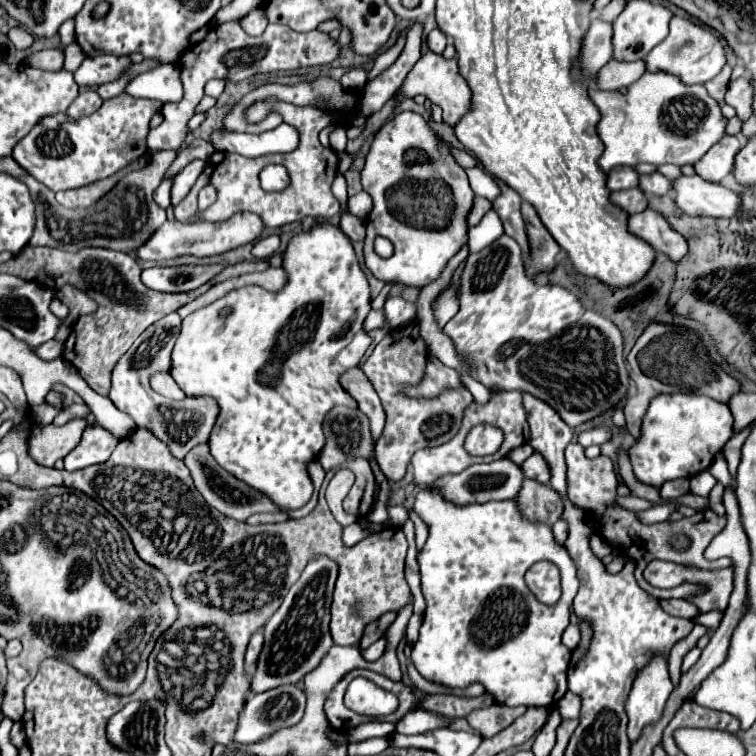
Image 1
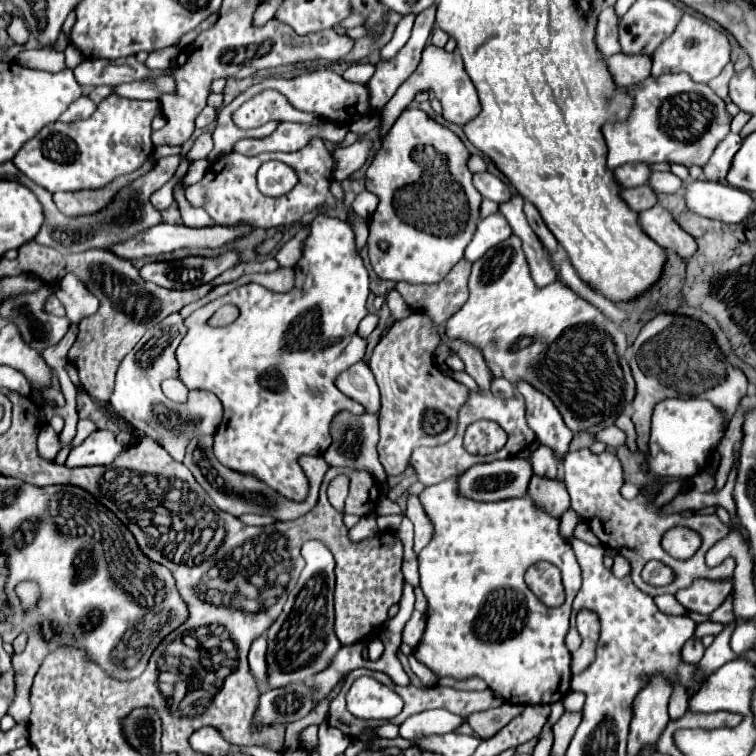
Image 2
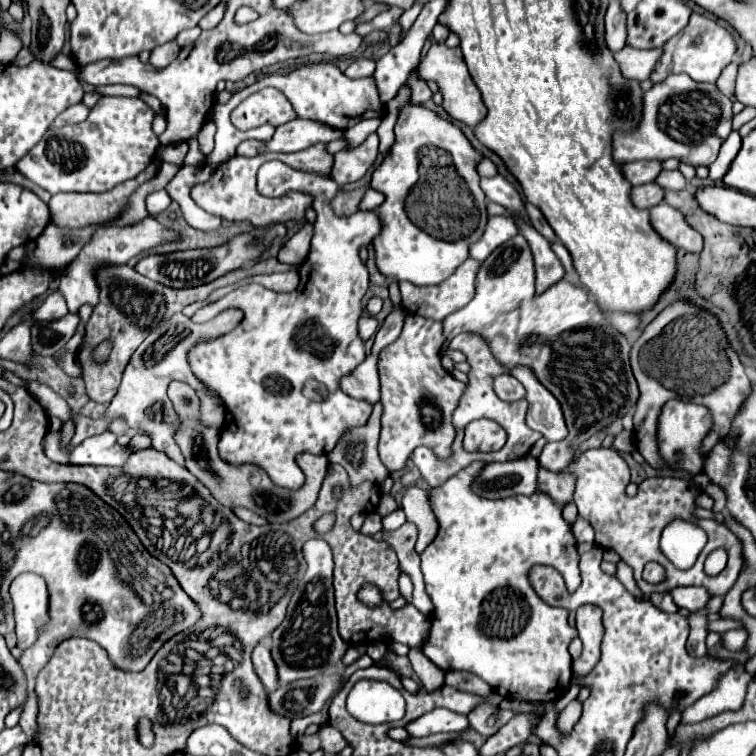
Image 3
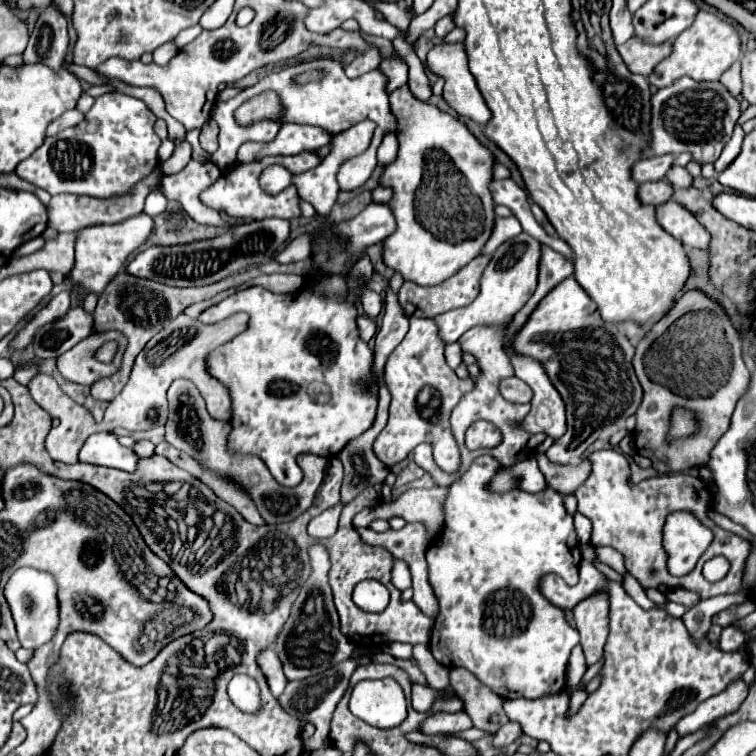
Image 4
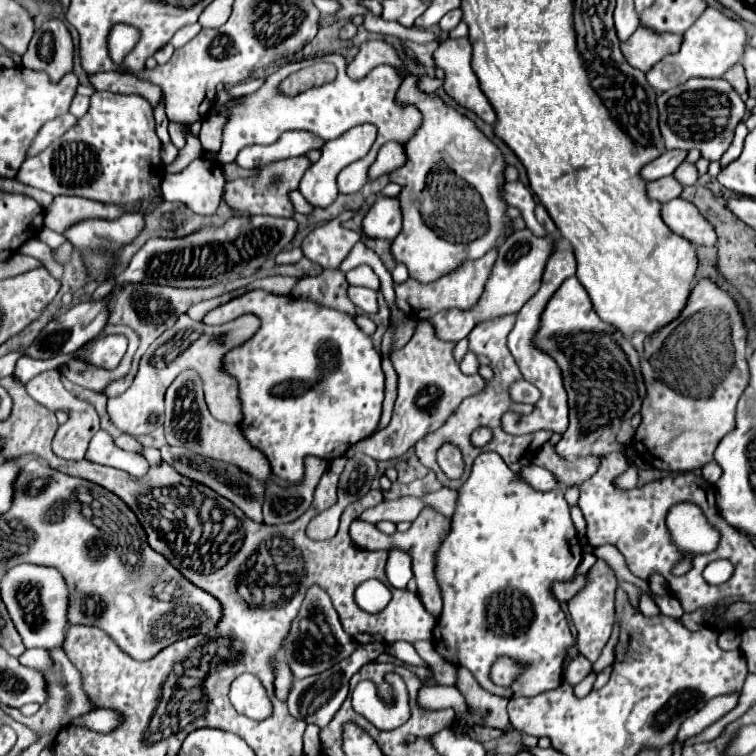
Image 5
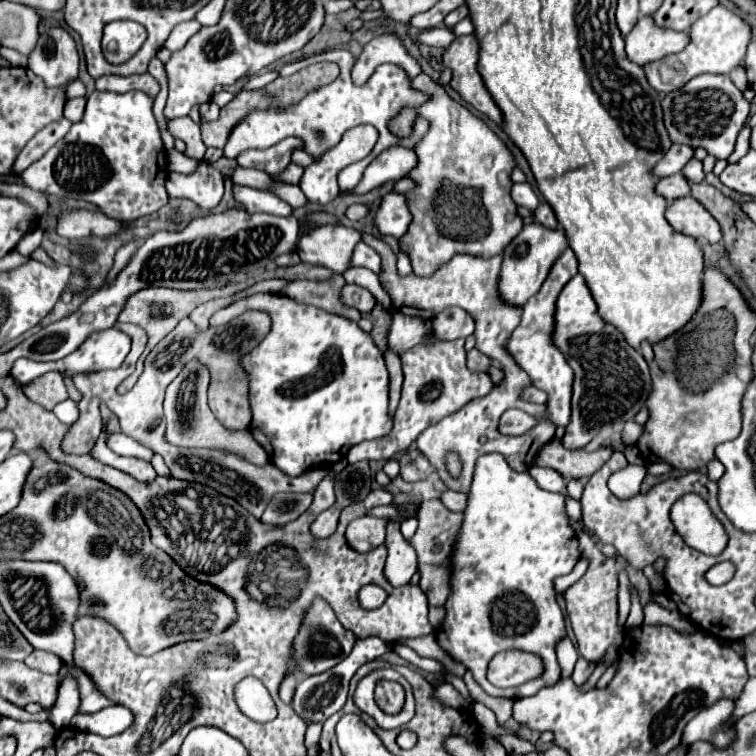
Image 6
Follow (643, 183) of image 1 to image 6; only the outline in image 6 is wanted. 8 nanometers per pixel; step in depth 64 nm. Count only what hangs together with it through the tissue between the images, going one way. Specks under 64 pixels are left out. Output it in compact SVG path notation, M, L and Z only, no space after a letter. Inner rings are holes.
M692 158L686 166L684 166L684 176L690 180L690 182L702 182L704 180L704 168L702 168L702 162L700 160L696 160L696 158Z

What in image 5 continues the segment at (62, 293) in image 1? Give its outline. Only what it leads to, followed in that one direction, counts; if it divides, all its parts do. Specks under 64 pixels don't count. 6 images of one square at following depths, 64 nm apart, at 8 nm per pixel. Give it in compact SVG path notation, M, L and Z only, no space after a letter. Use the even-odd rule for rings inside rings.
M124 214L124 218L116 218L116 220L104 220L104 218L88 218L84 222L76 222L76 226L70 226L68 230L64 230L64 236L82 250L82 256L86 260L88 270L94 274L96 280L102 280L110 268L110 262L114 260L112 254L116 250L120 250L124 244L132 242L138 232L144 228L144 218L142 214Z

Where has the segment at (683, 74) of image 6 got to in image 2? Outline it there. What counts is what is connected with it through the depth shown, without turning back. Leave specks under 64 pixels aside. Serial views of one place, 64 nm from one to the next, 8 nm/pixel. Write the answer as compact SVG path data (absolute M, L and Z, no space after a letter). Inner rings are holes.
M688 16L680 20L678 28L670 38L666 38L654 52L652 58L652 76L660 76L666 72L686 72L694 82L710 82L720 74L720 70L730 62L730 40L724 30L714 28L700 16Z

